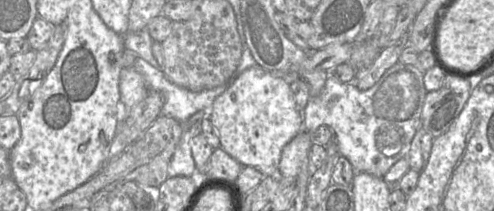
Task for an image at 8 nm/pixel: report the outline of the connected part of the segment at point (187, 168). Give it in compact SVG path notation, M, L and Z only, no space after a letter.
M202 123L185 128L168 165L168 176L197 177L197 168L191 152L191 139L202 133Z

